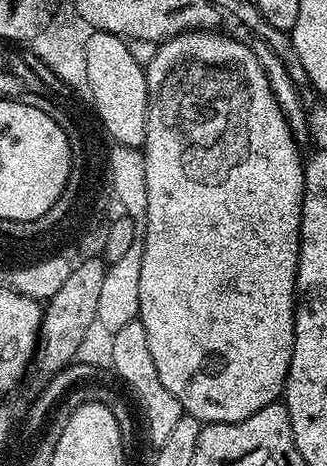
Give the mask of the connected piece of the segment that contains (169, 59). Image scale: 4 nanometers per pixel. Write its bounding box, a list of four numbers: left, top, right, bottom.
[138,30,305,424]

